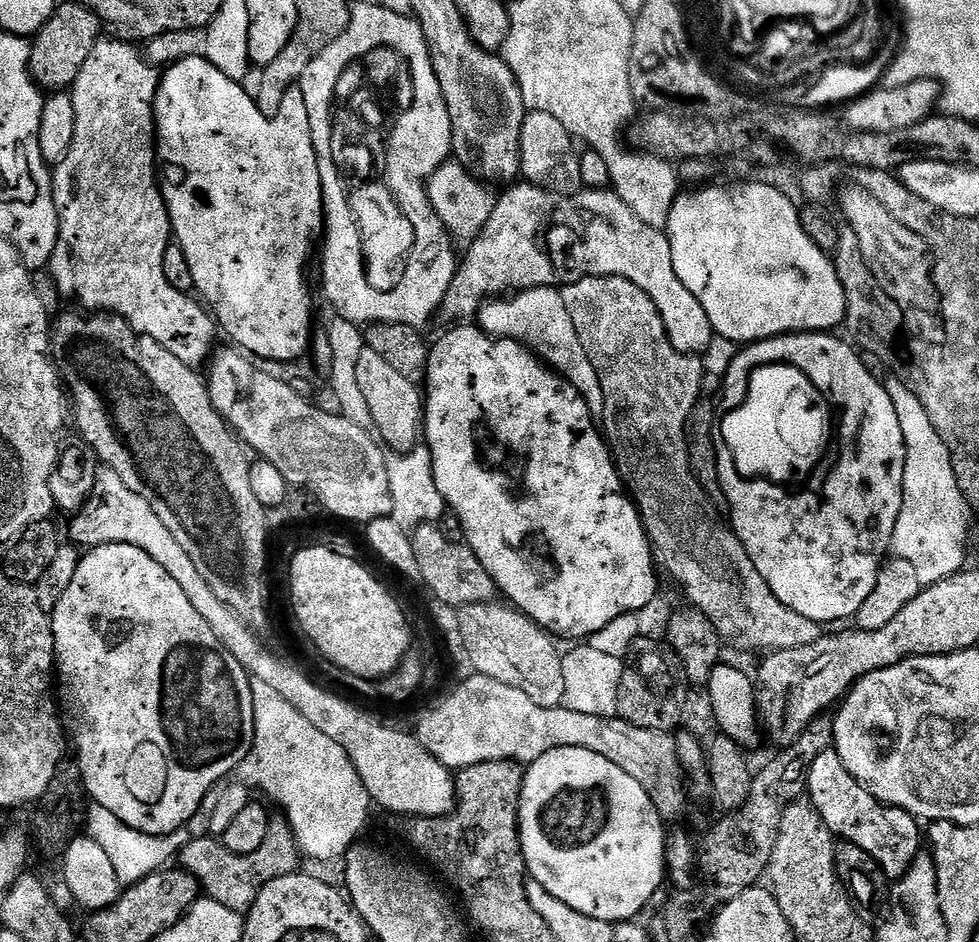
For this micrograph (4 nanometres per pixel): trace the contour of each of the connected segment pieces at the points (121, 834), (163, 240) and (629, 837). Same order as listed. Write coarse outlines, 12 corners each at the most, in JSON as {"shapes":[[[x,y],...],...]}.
{"shapes":[[[93,803],[86,832],[121,885],[163,869],[187,831],[142,834]],[[97,40],[52,172],[50,273],[200,366],[218,325],[168,281],[161,73]],[[585,748],[527,765],[527,875],[623,924],[666,880],[665,821]]]}

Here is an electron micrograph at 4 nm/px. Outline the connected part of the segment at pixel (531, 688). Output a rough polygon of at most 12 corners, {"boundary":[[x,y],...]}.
{"boundary":[[500,603],[459,613],[477,673],[563,705],[562,652]]}

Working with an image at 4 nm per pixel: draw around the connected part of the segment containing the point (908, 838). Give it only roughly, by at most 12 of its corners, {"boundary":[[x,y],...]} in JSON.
{"boundary":[[836,751],[814,758],[806,796],[833,837],[885,877],[921,851],[917,817],[881,804]]}

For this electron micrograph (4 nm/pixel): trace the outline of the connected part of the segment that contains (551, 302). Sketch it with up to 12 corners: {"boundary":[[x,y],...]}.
{"boundary":[[557,288],[492,298],[480,330],[523,345],[604,419],[597,371]]}

